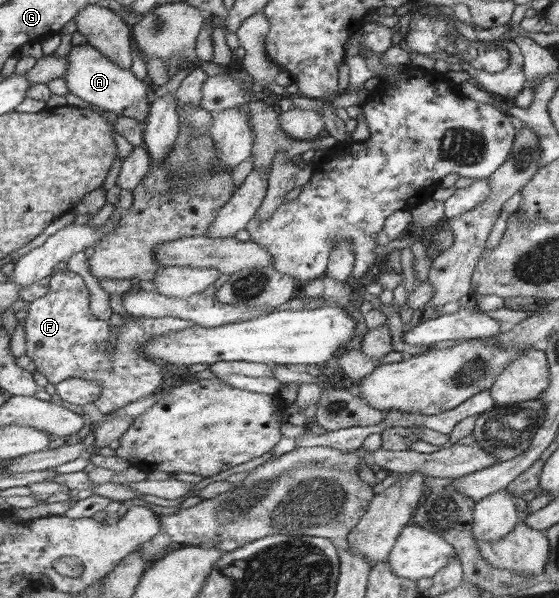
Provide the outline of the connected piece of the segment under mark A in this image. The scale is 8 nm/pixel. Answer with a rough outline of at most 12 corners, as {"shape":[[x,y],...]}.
{"shape":[[74,46],[62,79],[103,111],[150,114],[152,86],[94,46]]}

